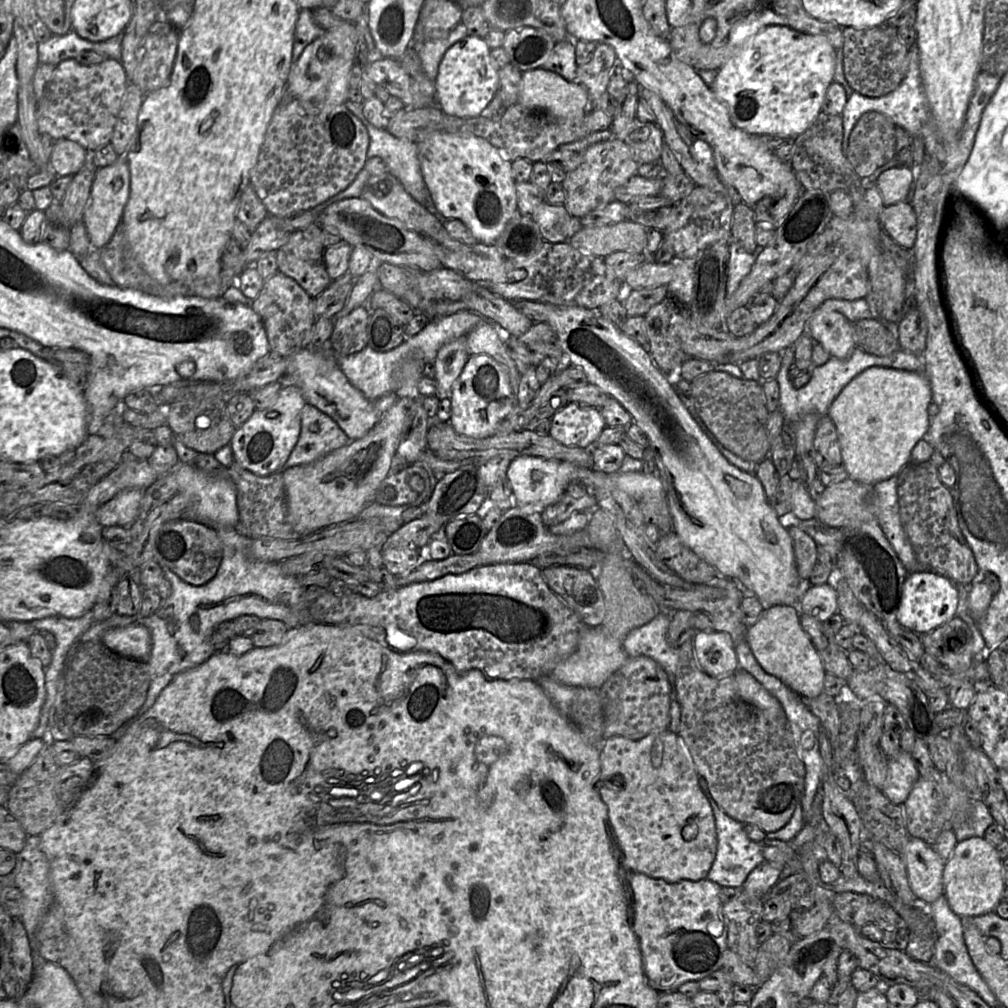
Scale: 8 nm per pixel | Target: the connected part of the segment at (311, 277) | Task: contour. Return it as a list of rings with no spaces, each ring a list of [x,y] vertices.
[[[318,223],[292,233],[286,244],[277,250],[278,271],[293,278],[312,298],[318,297],[332,282],[324,262],[322,227]]]

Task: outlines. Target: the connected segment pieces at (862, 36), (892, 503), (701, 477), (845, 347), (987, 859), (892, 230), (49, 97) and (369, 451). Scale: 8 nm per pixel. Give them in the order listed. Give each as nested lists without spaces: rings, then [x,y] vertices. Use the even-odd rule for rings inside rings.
[[[881,25],[870,28],[843,28],[843,54],[845,77],[854,91],[867,97],[881,97],[894,91],[903,81],[908,70],[908,48],[900,39],[897,28]]]
[[[894,476],[875,484],[879,500],[876,518],[907,573],[911,574],[916,572],[911,572],[911,570],[917,559],[901,523],[897,481],[897,476]]]
[[[558,305],[547,323],[555,331],[571,364],[584,372],[589,384],[615,398],[631,415],[632,424],[637,424],[648,436],[666,487],[673,531],[678,537],[719,574],[742,585],[746,593],[755,595],[764,608],[796,606],[808,584],[798,575],[792,539],[785,523],[770,506],[759,478],[755,473],[737,468],[721,454],[678,398],[673,385],[654,364],[649,352],[606,319],[598,309]]]
[[[819,307],[810,317],[807,329],[815,343],[820,343],[831,357],[845,359],[857,347],[852,324],[839,312]]]
[[[971,837],[958,842],[950,858],[944,863],[943,881],[949,906],[959,917],[973,918],[994,912],[1006,888],[1002,860],[996,846],[984,837]]]
[[[907,201],[885,206],[879,214],[884,231],[903,249],[912,250],[917,236],[917,216]]]
[[[74,58],[60,62],[38,101],[36,118],[40,134],[49,135],[54,141],[69,139],[83,146],[89,153],[95,152],[111,140],[127,85],[125,70],[118,60],[109,58],[92,66],[81,65]]]
[[[398,398],[363,438],[350,441],[310,464],[294,466],[283,473],[289,510],[299,534],[308,535],[333,524],[358,519],[362,510],[376,501],[379,486],[392,472],[392,460],[413,401]]]

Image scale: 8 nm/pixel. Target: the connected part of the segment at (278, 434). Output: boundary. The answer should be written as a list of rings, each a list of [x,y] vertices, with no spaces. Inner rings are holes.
[[[283,387],[275,402],[263,410],[254,410],[230,441],[234,461],[258,476],[272,475],[283,467],[296,446],[301,432],[301,415],[307,402],[299,387]]]

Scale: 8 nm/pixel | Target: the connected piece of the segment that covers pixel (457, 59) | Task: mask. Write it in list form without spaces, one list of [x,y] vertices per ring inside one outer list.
[[[470,36],[454,43],[444,54],[435,83],[435,103],[447,115],[459,118],[480,116],[499,88],[499,66],[490,55],[484,38]]]

